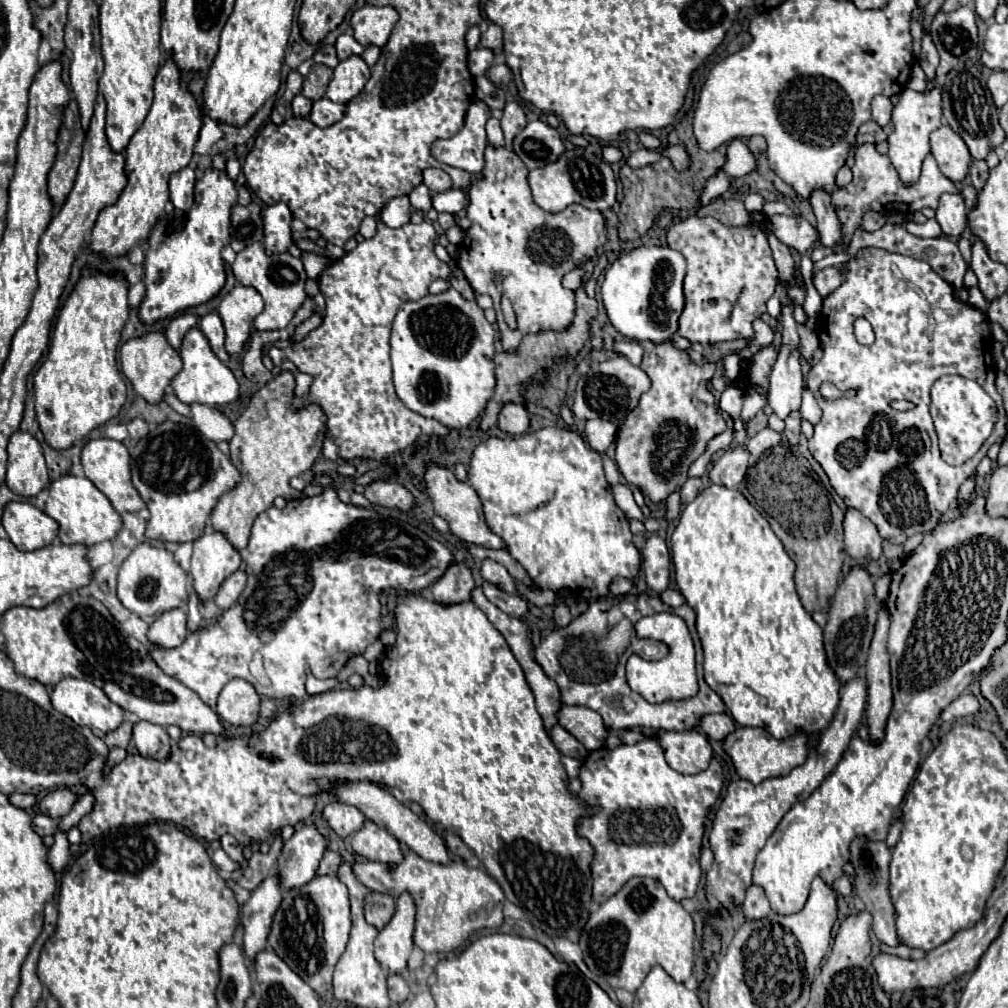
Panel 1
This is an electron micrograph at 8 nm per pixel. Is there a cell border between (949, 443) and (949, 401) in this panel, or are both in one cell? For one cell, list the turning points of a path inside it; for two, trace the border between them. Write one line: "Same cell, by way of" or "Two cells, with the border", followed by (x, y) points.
Same cell, by way of (943, 435), (953, 423)

